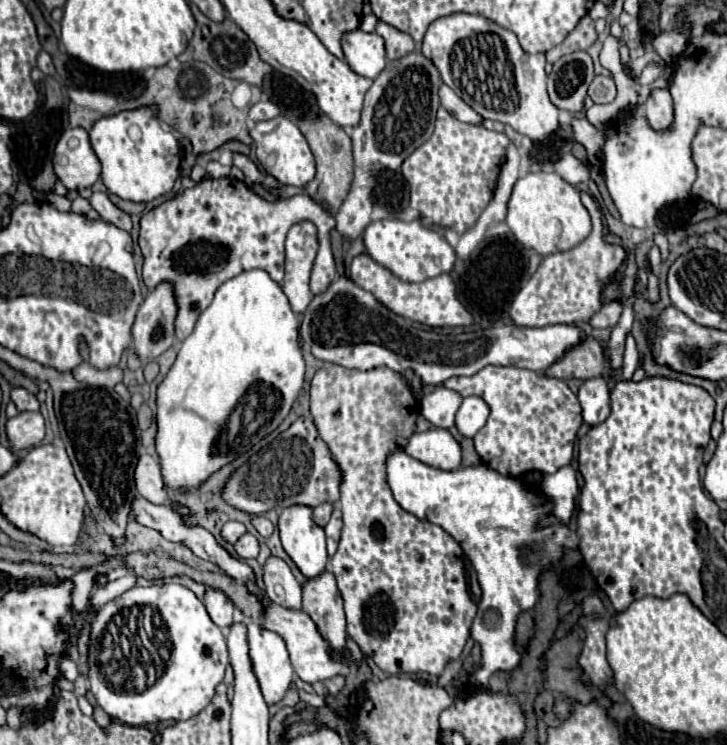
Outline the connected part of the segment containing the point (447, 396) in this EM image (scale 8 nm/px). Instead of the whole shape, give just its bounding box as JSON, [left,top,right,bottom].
[421,385,463,429]

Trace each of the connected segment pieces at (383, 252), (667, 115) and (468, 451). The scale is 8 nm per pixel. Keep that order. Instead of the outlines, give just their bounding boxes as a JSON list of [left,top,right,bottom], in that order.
[[363,219,455,283],[643,89,673,129],[461,437,481,465]]

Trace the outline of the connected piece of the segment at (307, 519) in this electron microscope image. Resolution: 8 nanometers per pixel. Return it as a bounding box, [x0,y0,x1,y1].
[279,505,327,579]

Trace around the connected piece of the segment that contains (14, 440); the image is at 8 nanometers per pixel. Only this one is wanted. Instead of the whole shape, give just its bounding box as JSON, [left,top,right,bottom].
[5,413,45,451]

